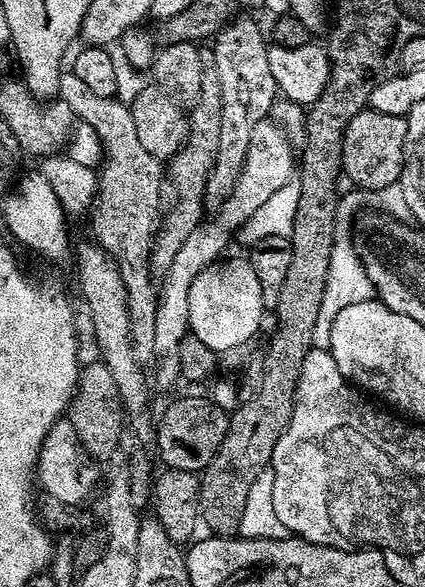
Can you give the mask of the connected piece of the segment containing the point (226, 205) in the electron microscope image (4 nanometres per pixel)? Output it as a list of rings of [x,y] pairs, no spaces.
[[[273,118],[260,120],[255,130],[251,130],[251,142],[247,146],[247,158],[243,162],[239,178],[233,189],[229,191],[229,197],[222,200],[216,209],[217,217],[210,224],[200,223],[180,247],[179,252],[175,254],[175,260],[171,263],[169,272],[164,276],[165,289],[163,287],[160,289],[155,314],[155,346],[151,365],[153,364],[153,372],[157,375],[159,387],[169,388],[181,376],[179,342],[185,336],[190,335],[191,282],[195,282],[197,275],[224,253],[221,251],[224,250],[225,243],[229,240],[225,232],[236,233],[239,227],[245,225],[273,193],[294,179],[295,152],[293,156],[293,148],[289,143],[291,143],[290,137],[276,120]]]

